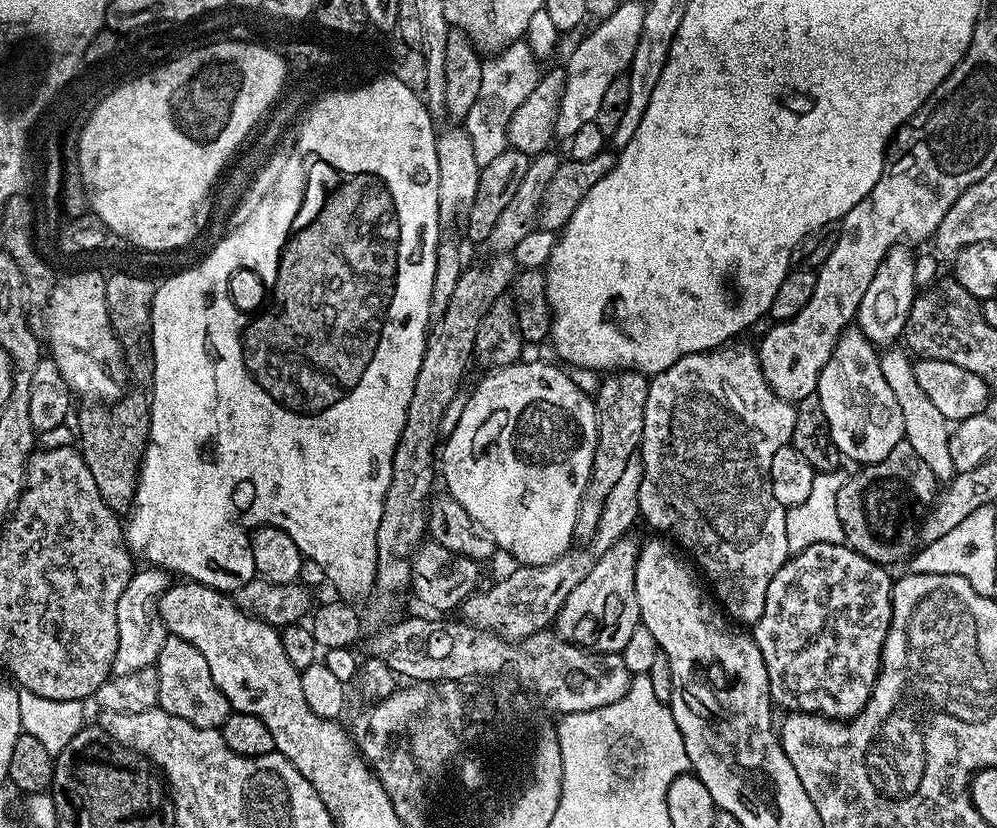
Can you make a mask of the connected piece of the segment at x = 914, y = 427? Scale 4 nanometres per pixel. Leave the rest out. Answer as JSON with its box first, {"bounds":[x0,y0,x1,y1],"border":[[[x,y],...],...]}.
{"bounds":[881,346,957,482],"border":[[[900,346],[889,347],[881,355],[882,378],[886,378],[886,386],[890,386],[898,407],[902,409],[904,440],[914,450],[914,454],[918,454],[918,458],[922,458],[922,462],[930,466],[937,481],[947,482],[957,473],[954,458],[950,458],[950,422],[934,407],[934,402],[930,402],[930,398],[922,394],[922,388],[914,378],[913,361],[908,360],[909,353],[903,347],[901,348]]]}

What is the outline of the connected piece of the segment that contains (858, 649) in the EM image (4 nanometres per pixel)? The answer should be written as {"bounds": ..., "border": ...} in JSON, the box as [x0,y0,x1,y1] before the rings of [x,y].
{"bounds":[750,543,893,722],"border":[[[847,543],[842,544],[815,544],[806,546],[806,550],[795,553],[770,578],[770,590],[766,590],[766,610],[762,610],[762,618],[751,629],[750,635],[755,640],[758,650],[762,650],[762,662],[766,666],[768,675],[768,695],[777,709],[788,708],[789,713],[811,712],[818,716],[826,716],[829,720],[847,722],[853,716],[859,714],[866,706],[866,702],[872,693],[872,687],[876,684],[876,675],[880,672],[880,655],[882,646],[886,640],[890,618],[892,617],[892,586],[893,577],[888,577],[887,567],[875,564],[862,554],[848,547]]]}

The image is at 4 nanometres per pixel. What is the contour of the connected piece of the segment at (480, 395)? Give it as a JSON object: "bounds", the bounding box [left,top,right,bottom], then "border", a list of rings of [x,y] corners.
{"bounds":[438,360,598,565],"border":[[[532,360],[529,364],[517,362],[506,366],[497,367],[473,392],[468,396],[468,404],[462,410],[462,418],[454,426],[452,433],[443,441],[442,455],[438,460],[438,468],[444,471],[444,484],[447,495],[453,496],[470,514],[474,524],[479,524],[481,529],[496,543],[501,553],[509,552],[516,559],[517,565],[531,565],[554,562],[556,558],[563,555],[573,547],[572,540],[576,536],[576,519],[578,518],[578,506],[582,494],[586,490],[586,482],[590,478],[590,470],[594,466],[594,454],[598,442],[598,418],[596,417],[596,406],[591,395],[584,393],[571,380],[567,371],[559,372],[552,364],[543,364],[540,360]]]}

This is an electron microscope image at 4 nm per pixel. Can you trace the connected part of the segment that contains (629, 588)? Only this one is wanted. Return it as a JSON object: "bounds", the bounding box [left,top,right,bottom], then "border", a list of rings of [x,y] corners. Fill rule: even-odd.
{"bounds":[554,539,641,653],"border":[[[630,539],[618,540],[604,553],[597,555],[589,573],[570,591],[554,621],[554,631],[561,639],[593,652],[619,653],[626,646],[630,634],[641,627],[638,598],[634,590],[638,544]]]}

